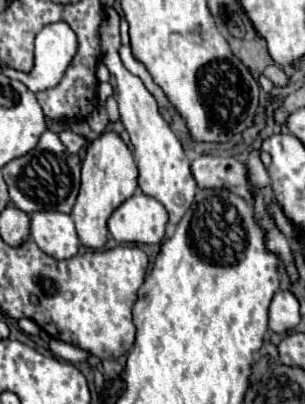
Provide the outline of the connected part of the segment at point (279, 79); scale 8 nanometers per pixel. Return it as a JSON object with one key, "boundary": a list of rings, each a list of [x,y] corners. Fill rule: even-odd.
{"boundary":[[[268,65],[266,69],[264,69],[264,75],[274,83],[274,85],[278,85],[278,87],[282,87],[282,85],[286,85],[286,73],[278,67],[278,65]]]}

